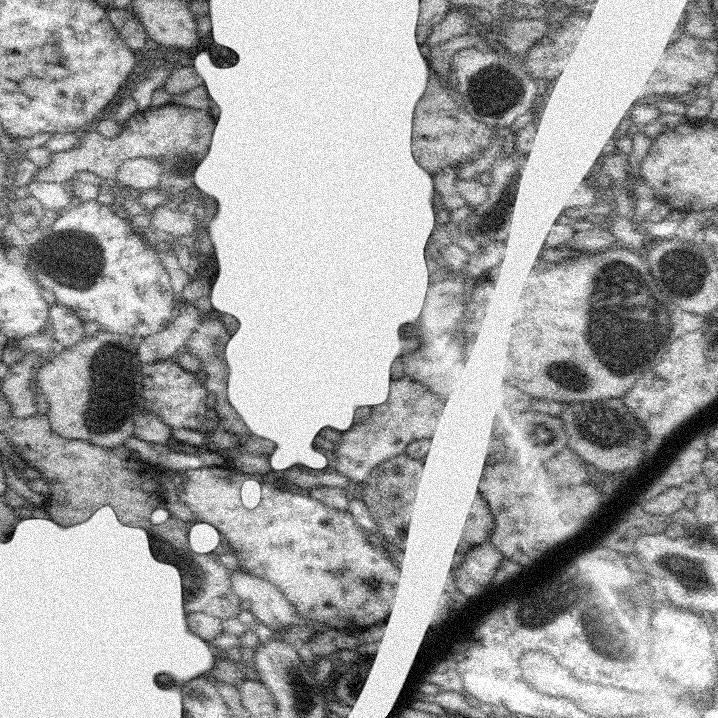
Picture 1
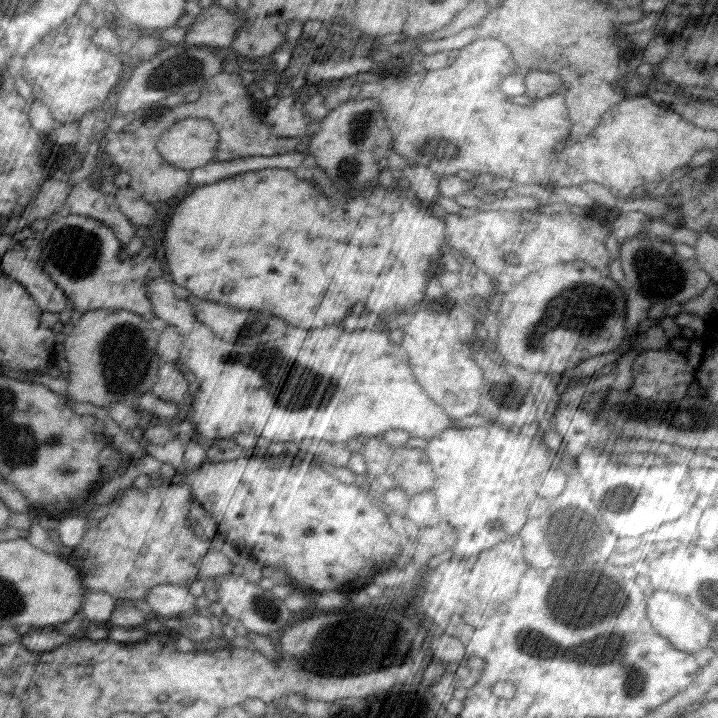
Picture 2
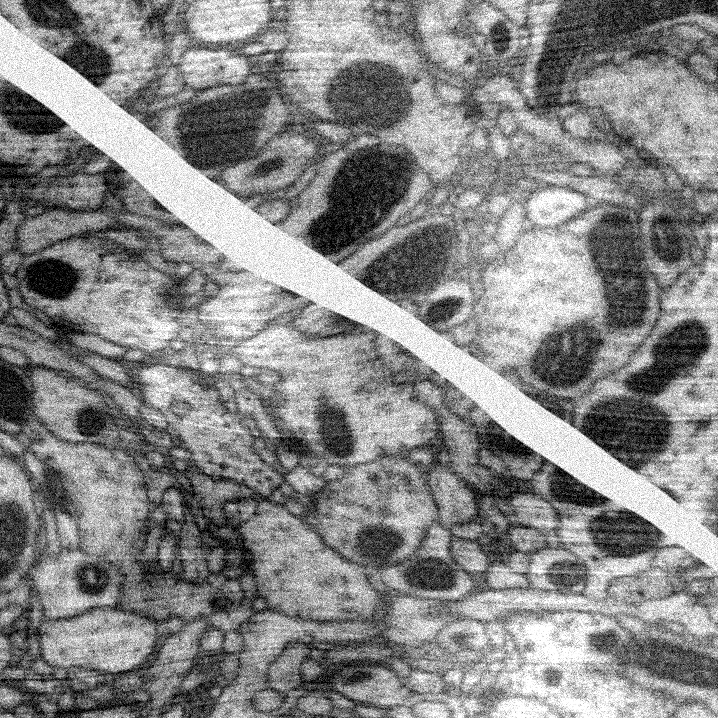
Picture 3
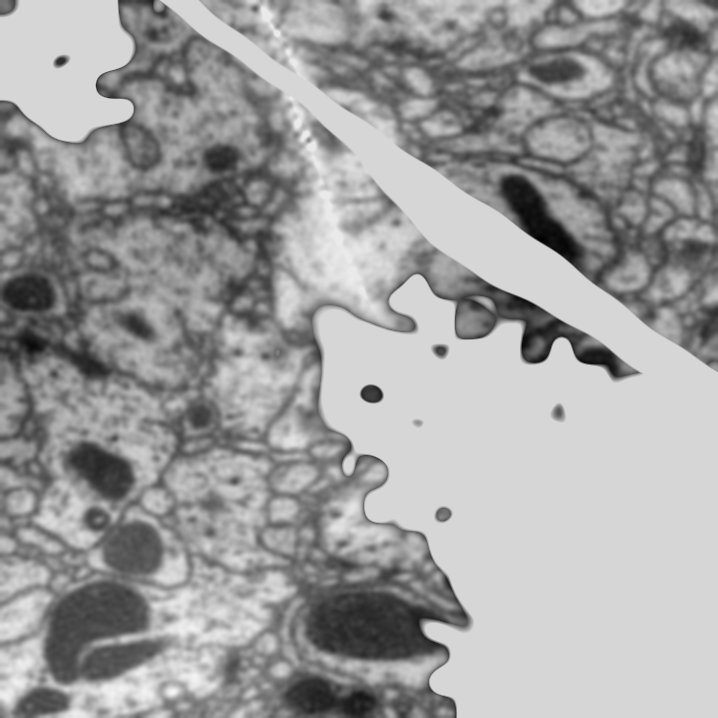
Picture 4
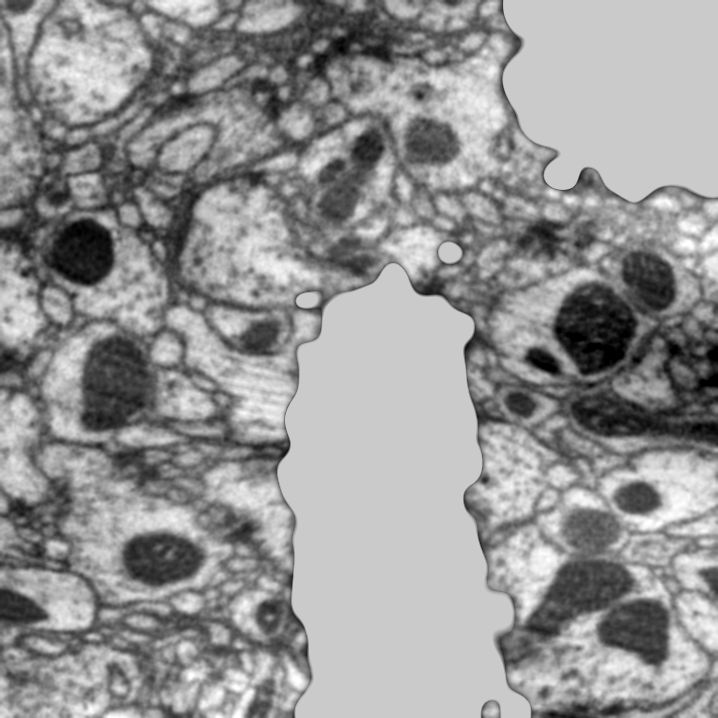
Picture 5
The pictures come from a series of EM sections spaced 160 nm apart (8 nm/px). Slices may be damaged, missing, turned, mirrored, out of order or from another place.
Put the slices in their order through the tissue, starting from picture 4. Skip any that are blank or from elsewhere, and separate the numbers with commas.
4, 2, 5, 1, 3

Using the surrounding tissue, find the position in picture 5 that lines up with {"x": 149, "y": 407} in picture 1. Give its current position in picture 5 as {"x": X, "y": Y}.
{"x": 158, "y": 411}

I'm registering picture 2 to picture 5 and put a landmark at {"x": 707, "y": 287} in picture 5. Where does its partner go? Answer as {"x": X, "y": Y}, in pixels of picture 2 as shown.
{"x": 706, "y": 271}

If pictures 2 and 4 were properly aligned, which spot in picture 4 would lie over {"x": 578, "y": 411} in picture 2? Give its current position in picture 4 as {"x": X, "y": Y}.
{"x": 136, "y": 430}

